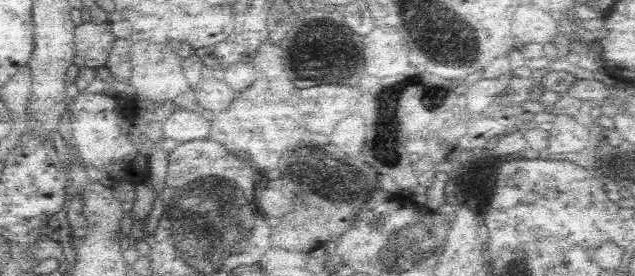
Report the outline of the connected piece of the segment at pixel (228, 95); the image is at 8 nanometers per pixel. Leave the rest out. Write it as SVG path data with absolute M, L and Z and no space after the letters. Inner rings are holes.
M204 77L192 88L200 110L222 112L226 110L235 97L235 90L223 77Z

